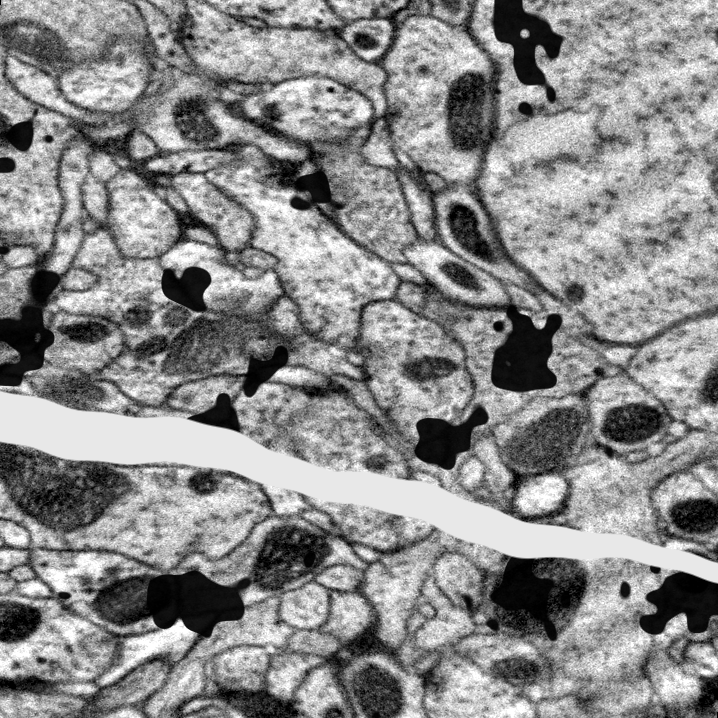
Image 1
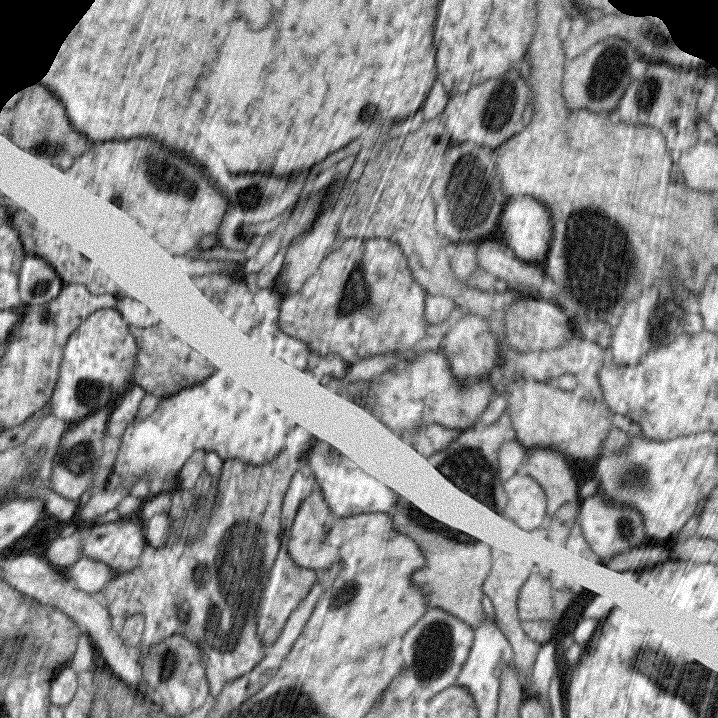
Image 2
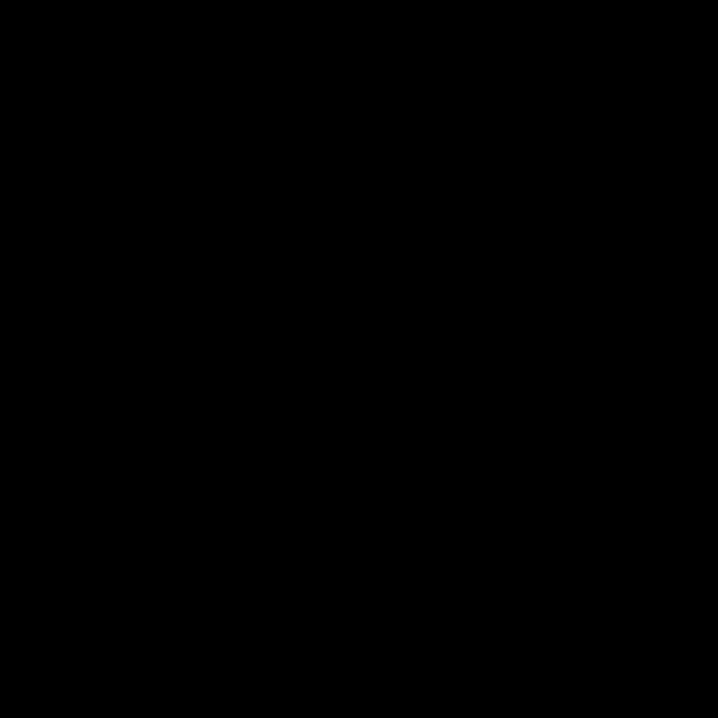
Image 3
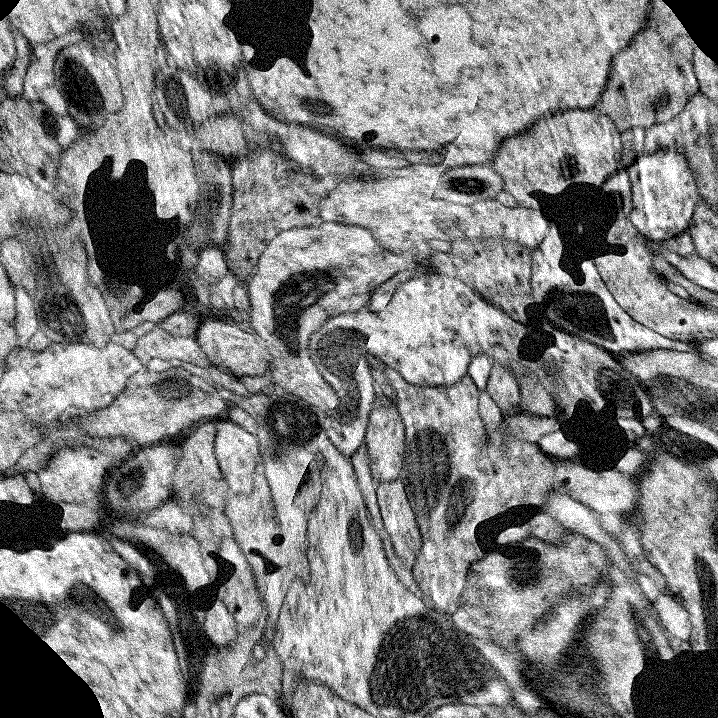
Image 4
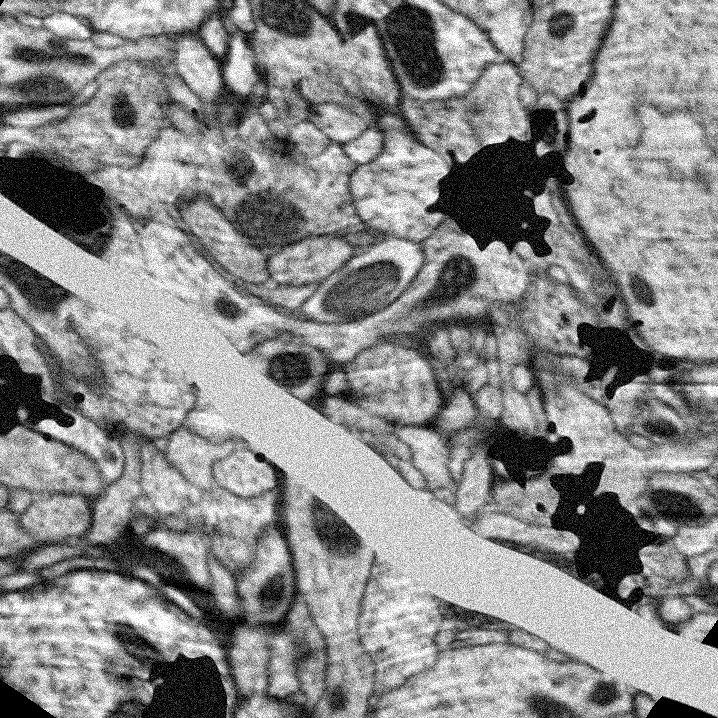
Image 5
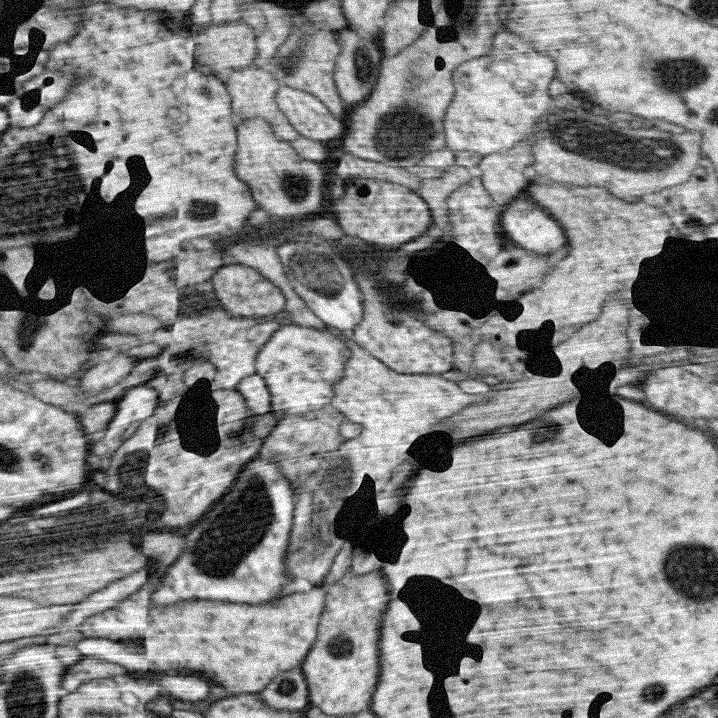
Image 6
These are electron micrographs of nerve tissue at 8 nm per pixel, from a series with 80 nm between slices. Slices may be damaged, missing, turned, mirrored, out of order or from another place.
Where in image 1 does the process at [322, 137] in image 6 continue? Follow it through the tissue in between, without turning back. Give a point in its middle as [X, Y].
[304, 607]

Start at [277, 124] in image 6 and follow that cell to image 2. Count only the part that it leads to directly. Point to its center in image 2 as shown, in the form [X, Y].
[510, 567]

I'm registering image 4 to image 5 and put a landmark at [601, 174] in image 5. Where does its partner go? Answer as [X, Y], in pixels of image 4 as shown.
[433, 113]

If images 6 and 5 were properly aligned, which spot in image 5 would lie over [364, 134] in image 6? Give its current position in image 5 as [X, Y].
[299, 499]

